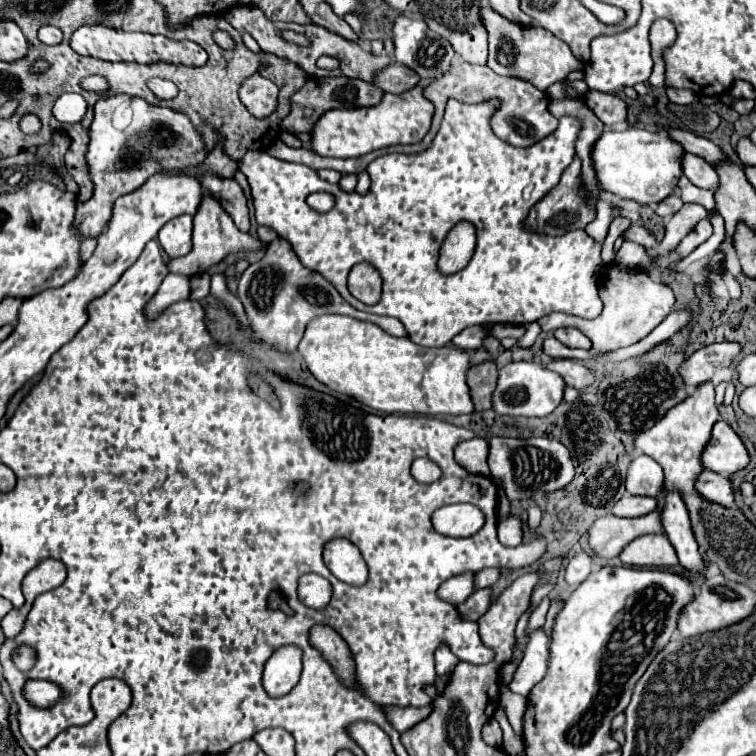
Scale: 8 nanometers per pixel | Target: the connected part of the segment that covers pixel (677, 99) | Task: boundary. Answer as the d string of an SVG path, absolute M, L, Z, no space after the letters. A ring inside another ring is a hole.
M671 88L671 90L667 90L667 98L669 98L673 104L691 104L697 96L695 96L691 90Z

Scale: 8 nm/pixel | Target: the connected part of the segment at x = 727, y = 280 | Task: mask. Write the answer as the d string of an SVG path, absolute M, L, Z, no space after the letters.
M723 270L723 281L729 289L729 295L731 299L739 299L741 296L741 288L737 280L729 274L729 270Z

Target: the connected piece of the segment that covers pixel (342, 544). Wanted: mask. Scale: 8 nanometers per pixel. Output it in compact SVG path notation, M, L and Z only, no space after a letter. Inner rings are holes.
M333 538L323 546L323 562L335 578L351 586L363 586L367 580L367 564L353 542L347 538Z

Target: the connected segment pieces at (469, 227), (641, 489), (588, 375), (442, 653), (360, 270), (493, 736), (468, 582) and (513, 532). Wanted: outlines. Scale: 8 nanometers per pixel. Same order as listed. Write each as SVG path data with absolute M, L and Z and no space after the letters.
M463 220L447 234L445 244L441 246L439 270L443 270L445 274L461 270L461 266L469 262L473 250L475 250L475 226Z
M649 456L633 458L627 472L627 492L639 496L657 496L663 486L663 468Z
M553 360L547 364L547 368L561 374L567 386L573 386L573 388L585 388L595 382L595 370L587 368L579 360Z
M441 646L439 652L435 652L435 668L437 668L439 676L453 674L457 664L459 664L459 658L455 654L451 654L451 650L447 650L447 646Z
M365 262L351 268L347 285L350 293L357 300L365 302L365 304L375 304L381 298L381 278L379 278L379 272L373 266L367 266Z
M489 720L485 726L483 726L483 740L487 742L487 744L491 744L491 746L501 746L501 728L499 728L499 724L495 722L495 720Z
M465 572L465 574L457 574L455 578L449 578L439 588L439 598L447 600L447 602L457 602L457 604L465 602L475 592L473 578L475 578L475 572Z
M511 516L499 522L499 542L503 546L513 548L513 546L519 546L521 540L523 540L523 526L517 516Z

